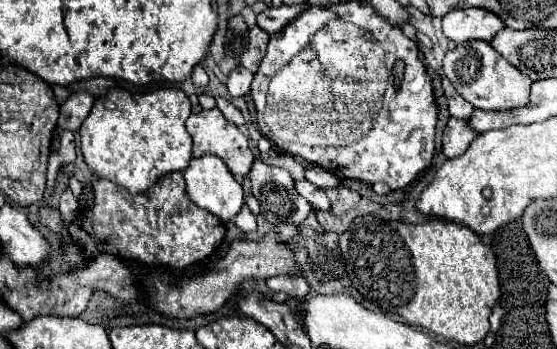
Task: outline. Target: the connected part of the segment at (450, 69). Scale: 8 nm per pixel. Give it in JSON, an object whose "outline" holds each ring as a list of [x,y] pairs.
{"outline":[[[464,42],[444,56],[444,72],[458,94],[480,110],[510,110],[528,104],[530,78],[502,58],[488,42]]]}

